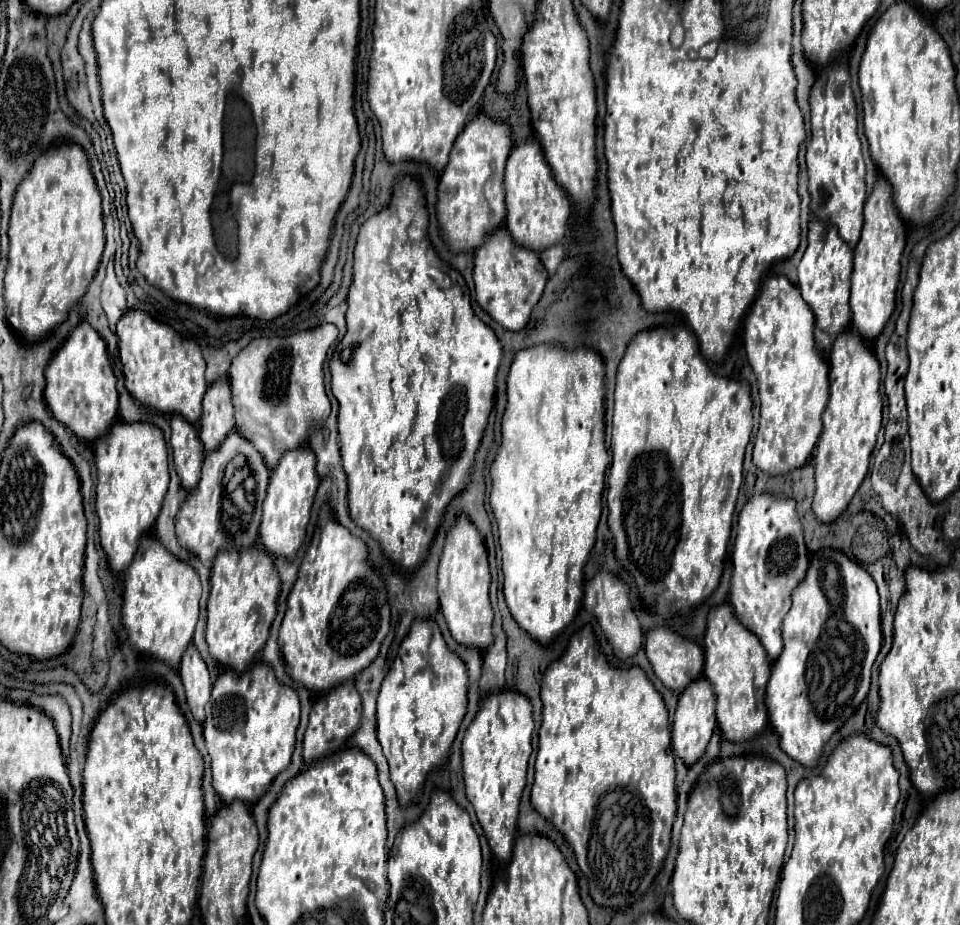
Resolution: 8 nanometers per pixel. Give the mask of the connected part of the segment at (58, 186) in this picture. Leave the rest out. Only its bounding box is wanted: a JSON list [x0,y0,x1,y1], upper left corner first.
[5,143,103,343]

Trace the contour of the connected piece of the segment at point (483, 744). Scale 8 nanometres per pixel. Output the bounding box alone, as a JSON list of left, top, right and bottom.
[463,691,533,863]

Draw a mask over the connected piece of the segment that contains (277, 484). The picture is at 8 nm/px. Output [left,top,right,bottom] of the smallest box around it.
[259,447,319,561]

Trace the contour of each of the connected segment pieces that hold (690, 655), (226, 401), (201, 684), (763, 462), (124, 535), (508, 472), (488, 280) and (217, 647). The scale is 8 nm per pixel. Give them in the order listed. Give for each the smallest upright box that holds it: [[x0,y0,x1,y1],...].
[[645,627,703,695],[199,379,235,453],[179,645,213,723],[743,275,829,475],[95,421,169,573],[491,345,607,643],[475,227,547,331],[207,547,279,673]]

